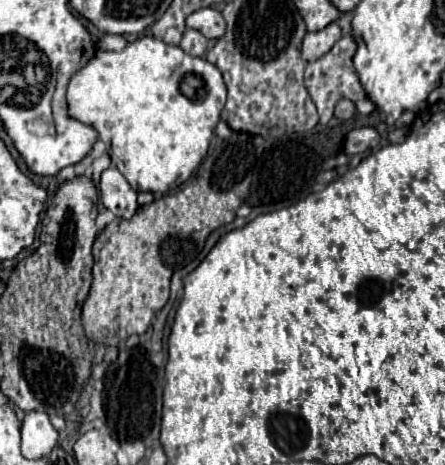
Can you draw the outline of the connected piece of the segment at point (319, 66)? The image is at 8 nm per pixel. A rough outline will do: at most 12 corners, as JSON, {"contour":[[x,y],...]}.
{"contour":[[342,37],[308,63],[304,85],[328,125],[340,99],[364,99],[352,67],[356,43]]}

